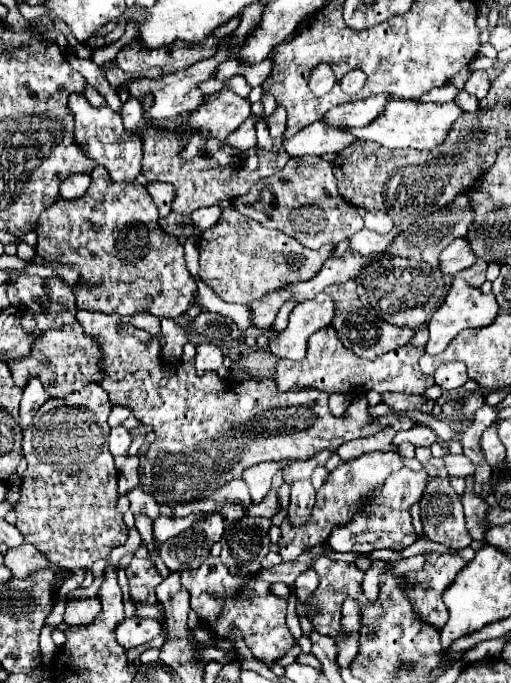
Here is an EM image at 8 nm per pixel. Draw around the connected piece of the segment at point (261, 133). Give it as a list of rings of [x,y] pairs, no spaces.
[[[257,121],[255,123],[255,131],[257,131],[257,145],[255,149],[267,149],[267,151],[279,151],[275,141],[269,135],[269,127],[265,125],[265,121]]]

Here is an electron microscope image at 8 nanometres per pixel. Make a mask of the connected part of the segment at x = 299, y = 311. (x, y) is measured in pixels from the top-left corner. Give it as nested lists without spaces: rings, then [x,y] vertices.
[[[319,293],[315,299],[299,303],[289,315],[287,329],[269,343],[271,353],[277,357],[301,361],[305,357],[309,335],[327,327],[331,323],[331,317],[333,301],[325,293]]]

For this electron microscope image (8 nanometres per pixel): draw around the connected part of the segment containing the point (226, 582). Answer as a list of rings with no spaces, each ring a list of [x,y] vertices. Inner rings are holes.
[[[209,557],[201,567],[197,567],[197,569],[189,569],[189,571],[181,571],[181,585],[189,591],[189,595],[191,595],[191,609],[199,615],[199,617],[203,617],[203,619],[207,619],[207,625],[213,629],[213,633],[217,635],[217,639],[229,639],[231,643],[233,643],[233,639],[229,637],[229,633],[227,633],[227,629],[231,627],[231,625],[235,625],[235,627],[239,627],[241,631],[243,631],[243,635],[245,635],[245,645],[249,647],[249,651],[251,651],[251,655],[255,657],[255,659],[261,659],[261,661],[279,661],[283,655],[271,655],[271,653],[287,653],[291,647],[293,647],[293,643],[295,643],[295,639],[293,639],[293,635],[289,633],[289,629],[287,629],[287,625],[285,625],[285,611],[287,611],[287,599],[283,599],[283,597],[273,597],[271,593],[269,593],[269,583],[265,583],[265,581],[259,581],[259,579],[243,579],[243,577],[233,577],[233,575],[229,575],[227,573],[227,567],[219,561],[219,557]],[[255,633],[265,633],[265,635],[271,635],[271,637],[255,637]]]

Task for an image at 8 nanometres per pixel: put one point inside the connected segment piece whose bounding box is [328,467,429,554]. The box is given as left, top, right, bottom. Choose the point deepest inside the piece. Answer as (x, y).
(385, 524)

